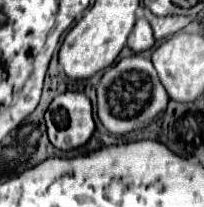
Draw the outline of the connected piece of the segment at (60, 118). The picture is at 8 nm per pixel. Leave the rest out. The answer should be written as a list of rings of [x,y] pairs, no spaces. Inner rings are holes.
[[[83,92],[59,94],[45,112],[45,124],[53,146],[61,150],[83,146],[95,130],[89,98]]]

